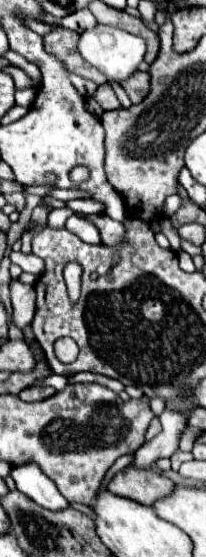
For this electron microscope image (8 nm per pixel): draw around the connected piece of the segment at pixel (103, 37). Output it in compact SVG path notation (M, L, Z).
M97 24L95 28L83 30L79 34L77 50L85 62L89 62L97 70L101 70L107 76L109 84L113 84L113 82L121 82L121 80L129 78L137 70L137 66L143 62L147 46L145 46L145 40L141 40L141 38L137 38L125 30L105 26L105 24Z

